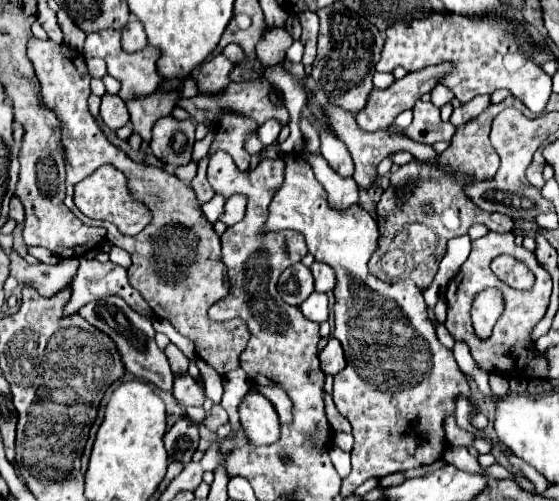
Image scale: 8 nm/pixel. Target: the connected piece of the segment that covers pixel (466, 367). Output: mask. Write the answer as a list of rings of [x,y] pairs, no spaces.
[[[456,341],[456,345],[454,345],[452,351],[454,351],[454,357],[456,357],[458,367],[460,367],[466,375],[470,375],[470,377],[476,381],[480,393],[484,393],[484,395],[492,395],[492,391],[490,391],[490,387],[488,387],[488,383],[486,383],[486,371],[480,369],[480,367],[472,361],[470,347],[468,347],[464,341]]]

